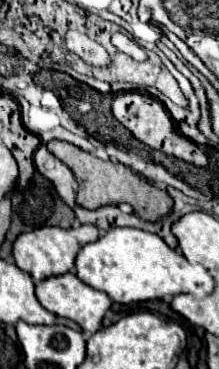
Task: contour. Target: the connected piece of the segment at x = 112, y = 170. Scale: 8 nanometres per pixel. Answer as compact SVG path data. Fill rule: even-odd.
M50 141L48 151L54 153L62 163L68 163L70 171L74 173L76 181L78 181L78 199L76 203L80 207L86 209L98 209L102 205L114 205L114 203L130 203L132 209L144 217L144 219L160 219L164 215L168 215L168 211L172 209L172 199L166 191L160 191L156 187L152 187L148 181L144 181L142 177L138 177L136 173L132 173L126 165L122 163L112 163L112 161L102 161L98 157L94 157L92 153L86 153L82 149L78 149L72 143L66 141Z

